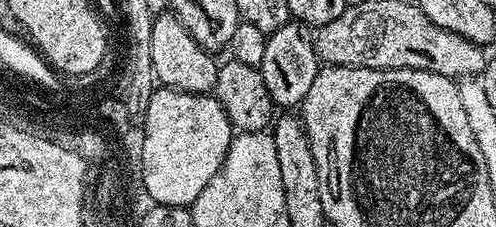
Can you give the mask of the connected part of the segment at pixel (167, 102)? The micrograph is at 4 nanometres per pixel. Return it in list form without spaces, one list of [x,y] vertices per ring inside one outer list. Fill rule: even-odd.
[[[159,88],[156,91],[147,102],[147,111],[141,115],[141,122],[147,126],[147,146],[139,164],[141,186],[146,197],[152,198],[160,206],[187,208],[219,171],[233,137],[233,127],[227,119],[227,113],[211,94],[186,94],[183,90],[170,88]]]

